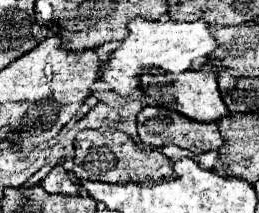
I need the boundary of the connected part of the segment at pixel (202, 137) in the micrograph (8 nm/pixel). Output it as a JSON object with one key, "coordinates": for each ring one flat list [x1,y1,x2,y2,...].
{"coordinates":[[159,106,141,108,141,112,137,114,137,128,139,128,141,142,155,146,155,148,161,148,167,144,177,144,191,152,209,152,209,150,219,150,219,146,223,144,217,122,203,124,197,120,187,120,185,116,179,116,177,112,171,112,167,108,159,108]]}

